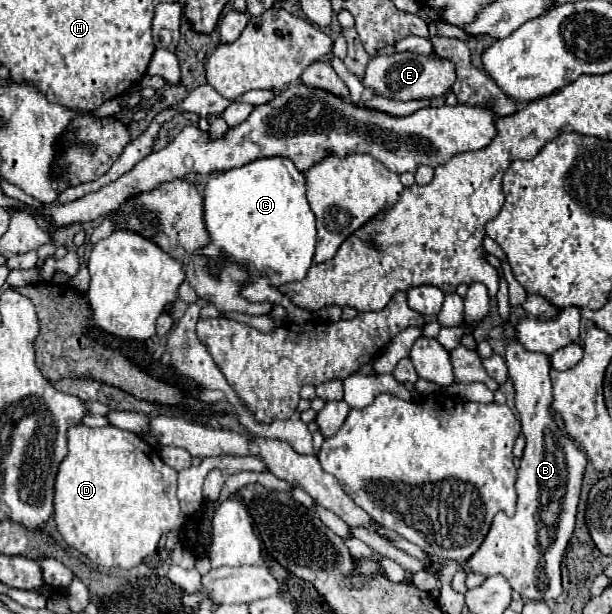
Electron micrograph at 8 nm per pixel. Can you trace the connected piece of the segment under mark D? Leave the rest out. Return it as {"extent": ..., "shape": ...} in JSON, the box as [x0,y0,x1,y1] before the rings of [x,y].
{"extent":[55,426,183,570],"shape":[[[73,426],[69,432],[69,454],[59,466],[55,480],[55,522],[63,540],[85,554],[91,562],[107,568],[131,570],[139,566],[147,556],[157,550],[161,534],[179,528],[183,524],[183,514],[179,510],[177,490],[177,470],[163,464],[159,452],[149,446],[141,436],[115,428],[89,428]]]}

